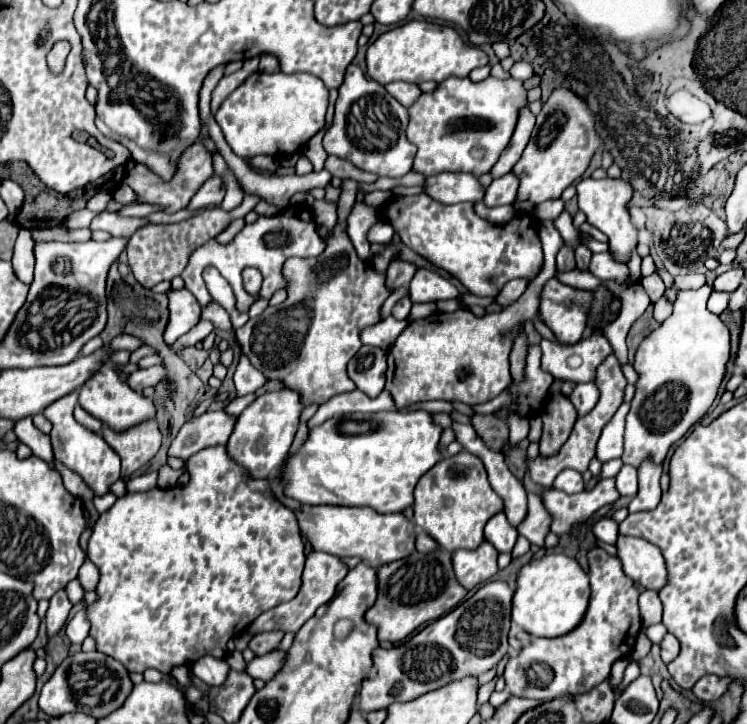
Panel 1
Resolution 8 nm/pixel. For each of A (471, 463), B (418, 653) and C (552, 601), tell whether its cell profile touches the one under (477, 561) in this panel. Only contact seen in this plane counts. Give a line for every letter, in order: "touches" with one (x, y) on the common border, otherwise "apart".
A: touches (468, 549)
B: touches (483, 583)
C: apart

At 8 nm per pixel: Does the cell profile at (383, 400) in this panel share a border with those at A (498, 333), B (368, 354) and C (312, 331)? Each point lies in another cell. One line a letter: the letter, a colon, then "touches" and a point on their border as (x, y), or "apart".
A: touches (391, 396)
B: touches (368, 395)
C: touches (336, 395)

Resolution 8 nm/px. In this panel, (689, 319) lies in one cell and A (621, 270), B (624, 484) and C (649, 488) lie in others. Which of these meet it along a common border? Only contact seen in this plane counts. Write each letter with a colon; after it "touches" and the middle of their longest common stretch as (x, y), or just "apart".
A: apart
B: touches (631, 465)
C: touches (651, 460)

